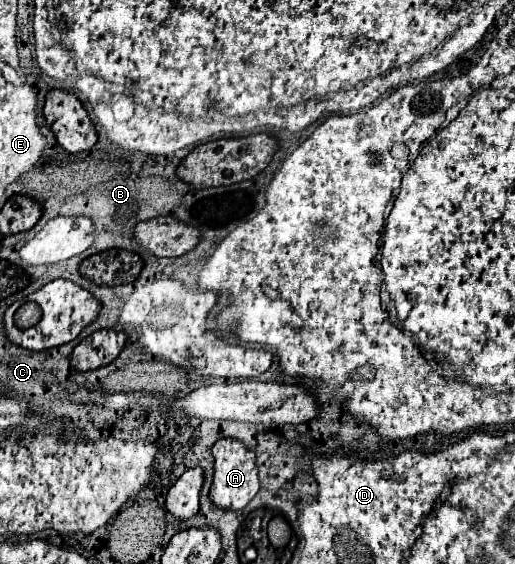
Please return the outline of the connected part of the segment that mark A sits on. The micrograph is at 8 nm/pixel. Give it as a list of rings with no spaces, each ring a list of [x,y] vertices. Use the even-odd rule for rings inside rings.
[[[219,439],[213,445],[213,459],[215,459],[215,473],[213,473],[213,485],[209,491],[209,499],[221,509],[233,509],[233,511],[245,509],[247,503],[259,491],[257,465],[255,465],[253,451],[249,451],[241,441]]]

